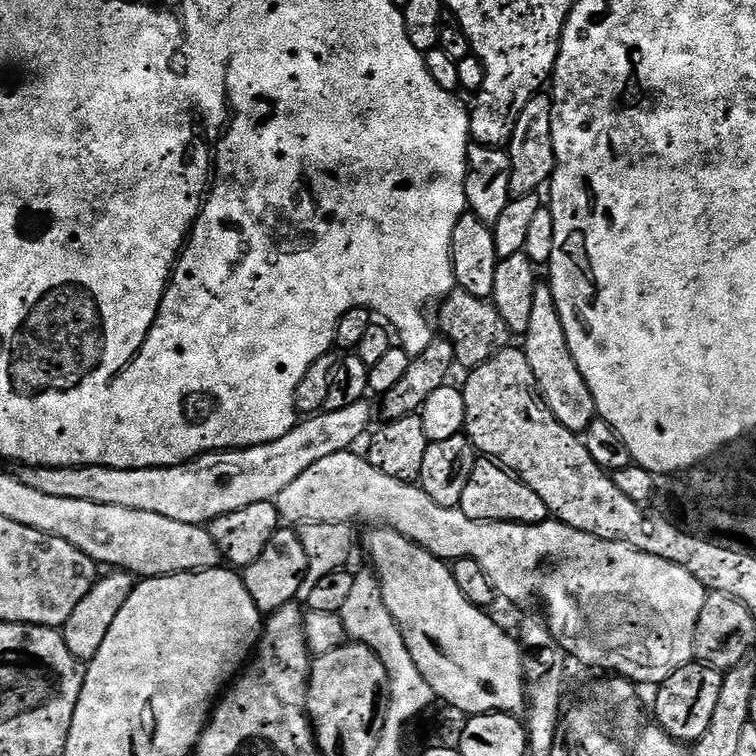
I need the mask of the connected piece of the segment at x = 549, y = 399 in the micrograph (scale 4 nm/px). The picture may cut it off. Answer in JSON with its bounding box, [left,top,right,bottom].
[522,287,598,434]

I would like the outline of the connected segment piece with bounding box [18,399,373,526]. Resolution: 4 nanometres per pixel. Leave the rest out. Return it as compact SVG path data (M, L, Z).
M367 399L354 402L354 406L346 406L346 410L333 412L317 412L301 419L282 438L274 442L266 442L249 448L230 448L222 452L203 452L185 464L169 468L139 468L138 470L114 470L106 466L34 466L19 465L18 475L26 486L51 494L53 498L78 498L78 502L98 502L98 506L126 506L126 510L146 510L150 514L162 514L162 518L174 518L174 522L190 522L191 524L209 525L212 521L222 518L222 514L234 514L234 510L242 510L246 506L254 506L254 502L275 502L278 494L300 477L314 462L322 462L322 458L330 458L330 454L349 451L352 444L368 427L371 429L372 408Z

